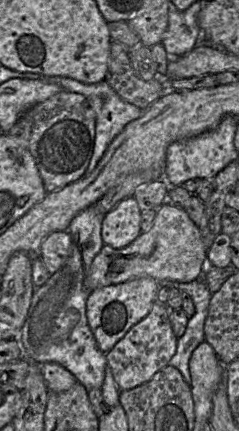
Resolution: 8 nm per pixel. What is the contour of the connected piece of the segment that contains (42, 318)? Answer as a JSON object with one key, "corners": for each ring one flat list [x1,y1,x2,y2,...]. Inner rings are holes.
{"corners":[[94,205,79,212,71,221,68,232,72,236,72,253,65,264,48,281,35,289,30,308,24,325,20,331,19,342,24,351,24,357,38,364,55,362,70,371,79,383,89,391,101,389,107,366,106,353,103,353,97,346,96,339,88,324,86,304,90,292,84,286,84,280,96,255,104,246,101,228,105,215,96,210]]}

